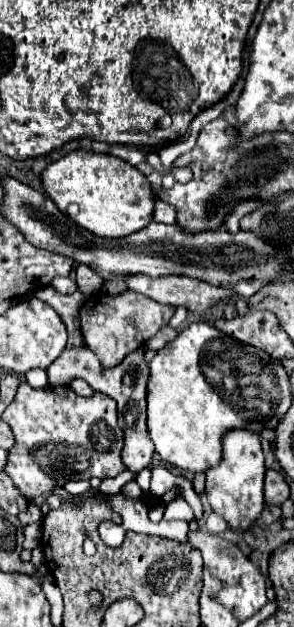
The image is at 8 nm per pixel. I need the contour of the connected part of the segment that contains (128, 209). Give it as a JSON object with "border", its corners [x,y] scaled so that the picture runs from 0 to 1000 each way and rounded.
{"border":[[[255,238],[180,257],[139,279],[160,311],[221,343],[255,343],[255,356],[330,378],[405,381],[446,375],[520,352],[527,308],[500,282],[432,257],[371,244]]]}

